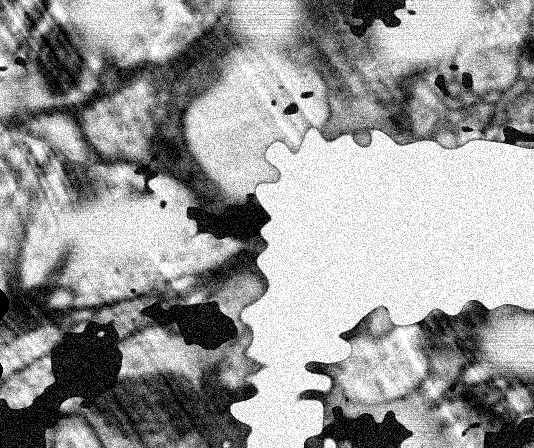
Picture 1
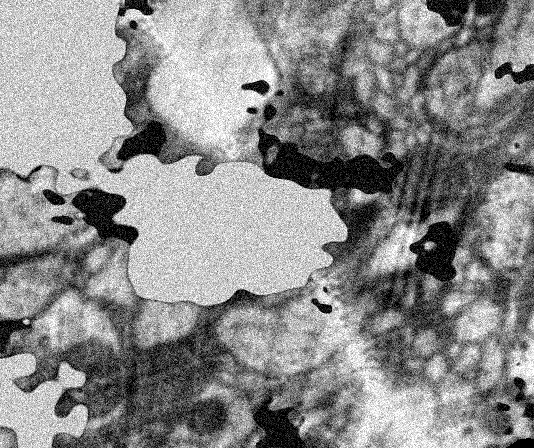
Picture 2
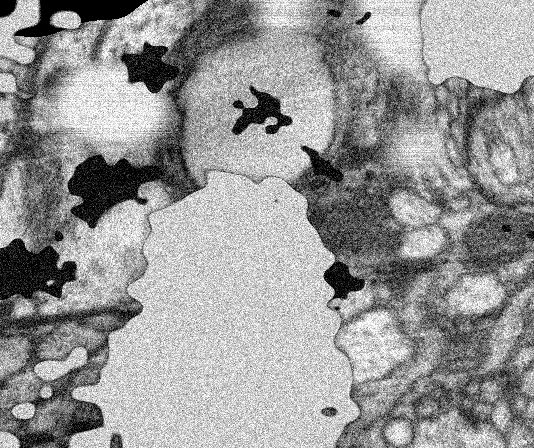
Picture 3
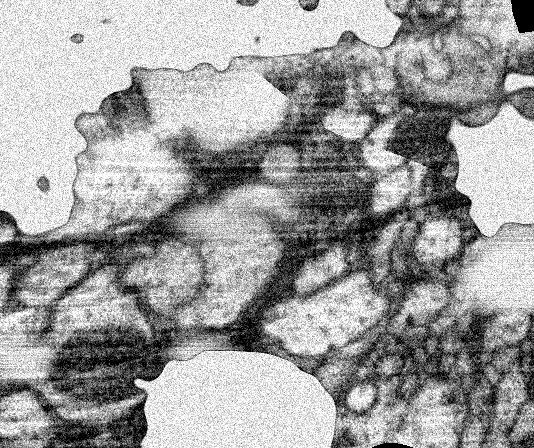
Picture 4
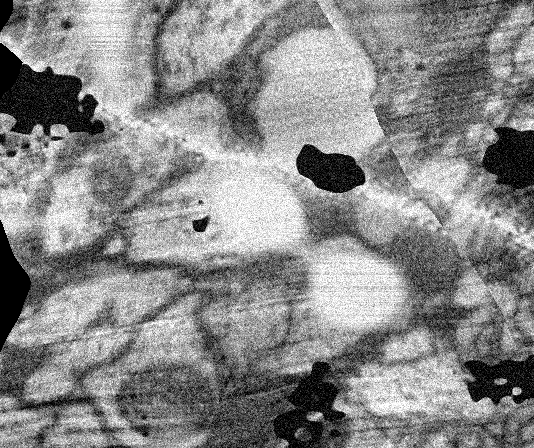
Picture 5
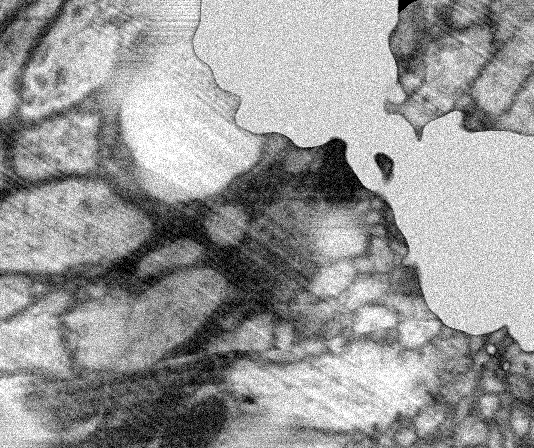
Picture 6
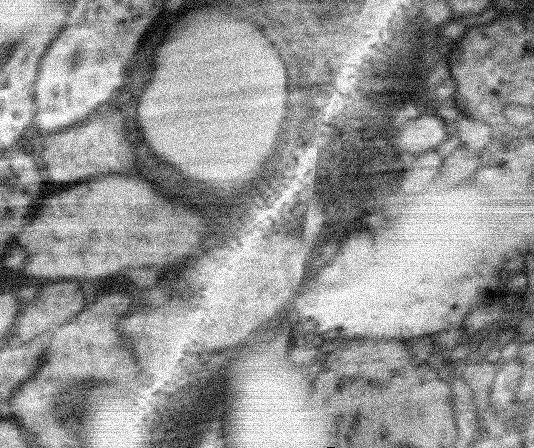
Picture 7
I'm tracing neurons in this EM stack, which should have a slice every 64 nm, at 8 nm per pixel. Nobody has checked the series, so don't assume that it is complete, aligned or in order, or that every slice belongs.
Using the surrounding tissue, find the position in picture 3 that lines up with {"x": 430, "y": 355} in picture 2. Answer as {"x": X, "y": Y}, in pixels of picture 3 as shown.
{"x": 496, "y": 404}

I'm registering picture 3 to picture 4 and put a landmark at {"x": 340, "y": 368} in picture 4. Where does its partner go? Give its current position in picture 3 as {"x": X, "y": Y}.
{"x": 378, "y": 401}

